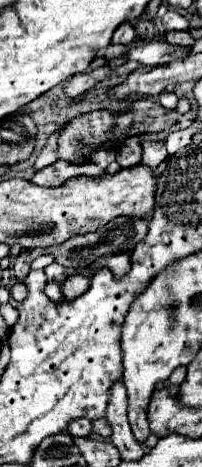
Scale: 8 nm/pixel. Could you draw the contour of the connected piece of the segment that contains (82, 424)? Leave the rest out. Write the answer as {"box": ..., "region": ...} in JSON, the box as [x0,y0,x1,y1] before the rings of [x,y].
{"box":[67,417,91,437],"region":[[[87,417],[73,419],[67,427],[67,433],[73,437],[89,437],[91,435],[91,421]]]}

